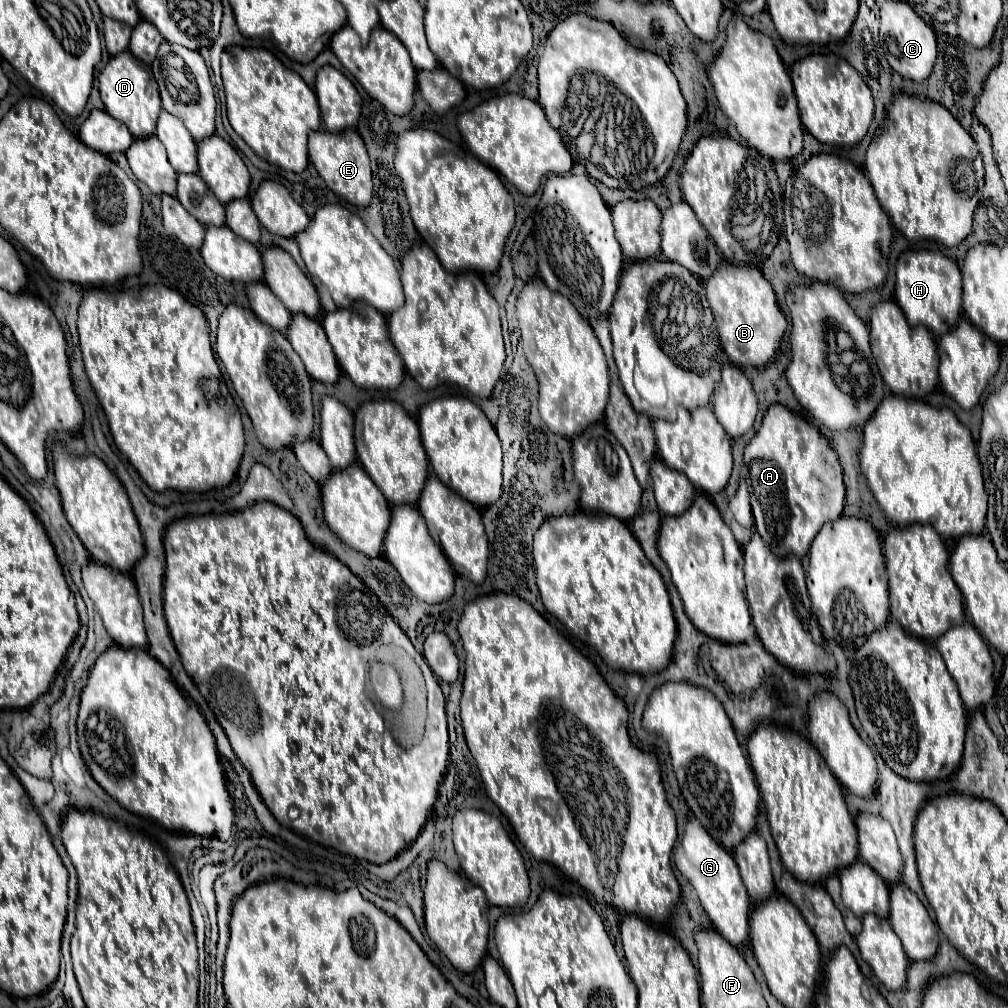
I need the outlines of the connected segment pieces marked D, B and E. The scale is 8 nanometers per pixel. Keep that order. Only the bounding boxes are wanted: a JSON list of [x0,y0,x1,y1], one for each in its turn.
[[99,52,161,138],[703,262,787,368],[309,128,373,206]]

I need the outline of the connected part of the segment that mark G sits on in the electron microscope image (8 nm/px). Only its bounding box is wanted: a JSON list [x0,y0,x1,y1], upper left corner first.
[673,816,749,946]

